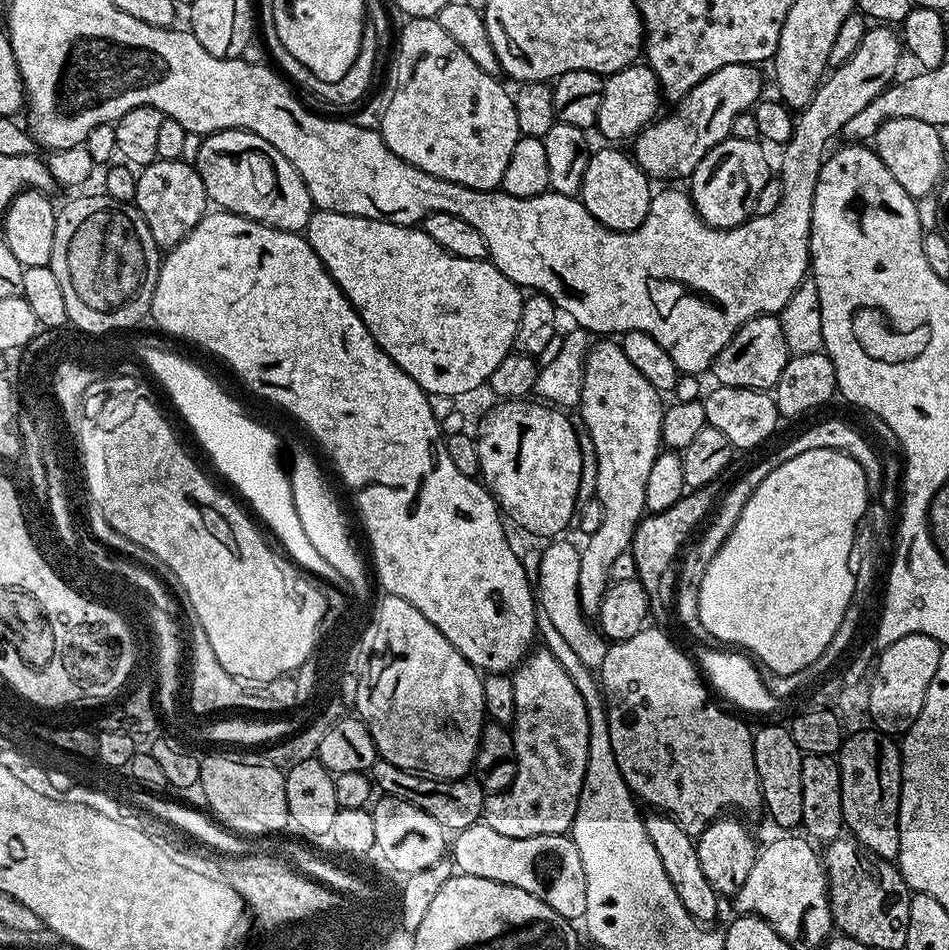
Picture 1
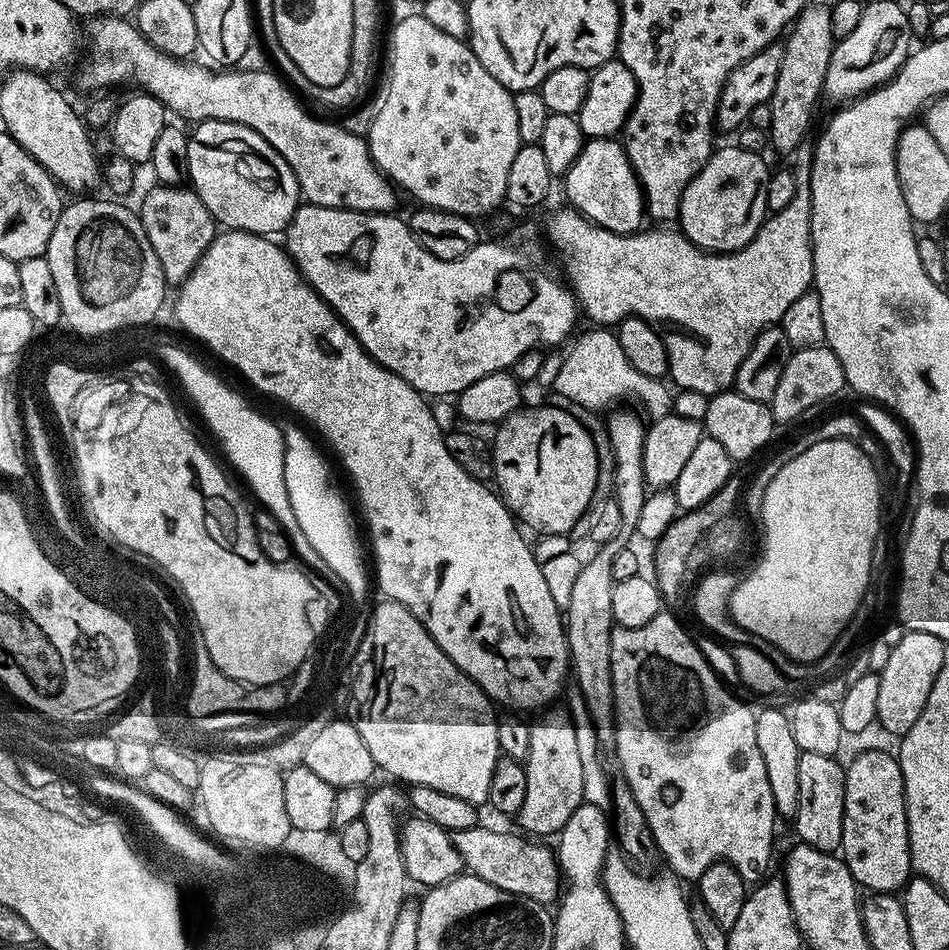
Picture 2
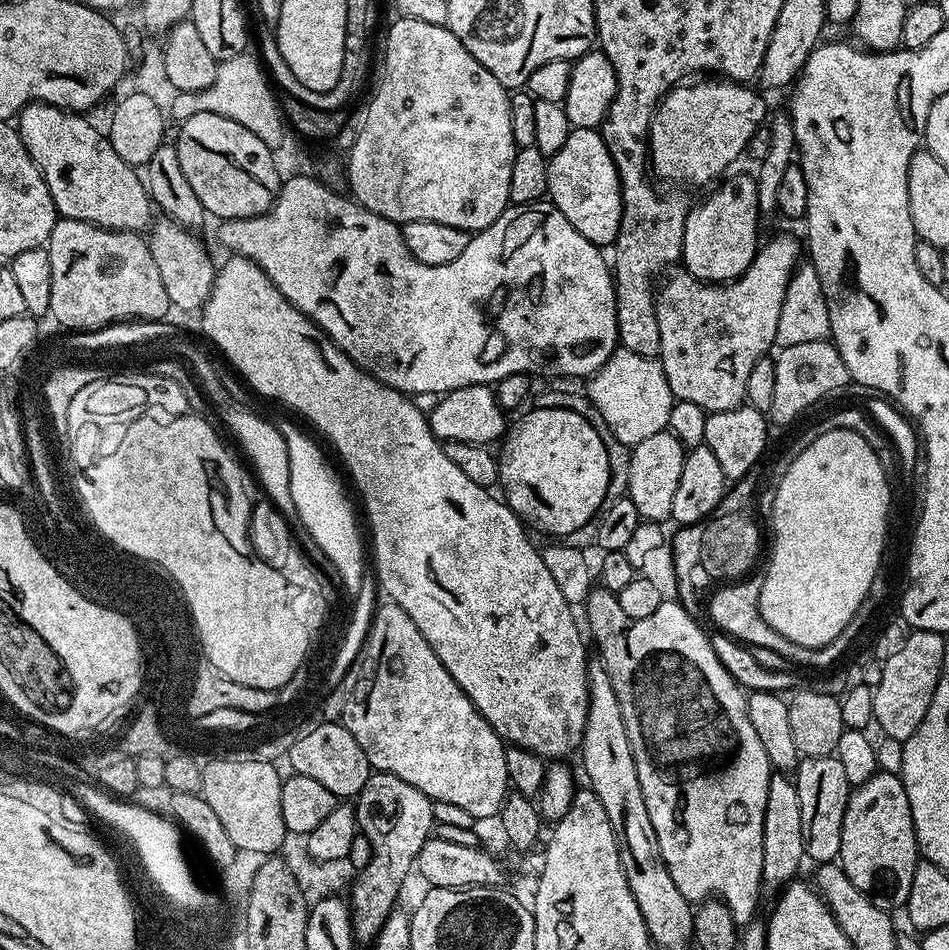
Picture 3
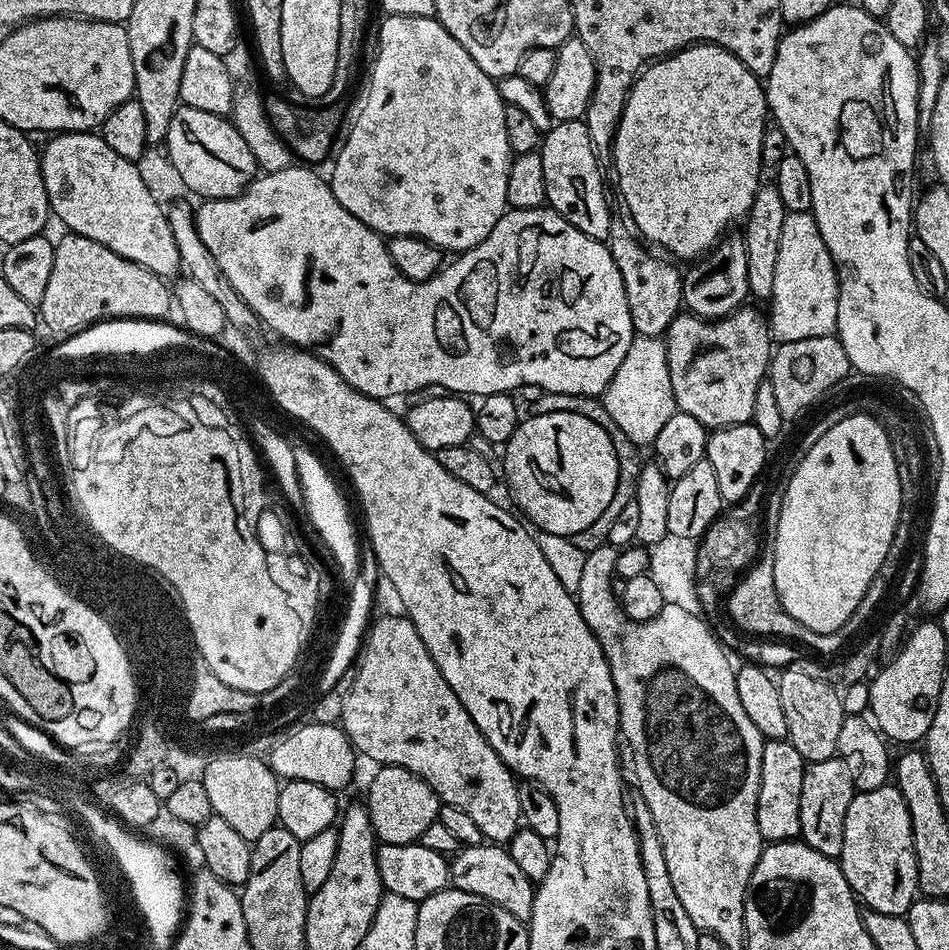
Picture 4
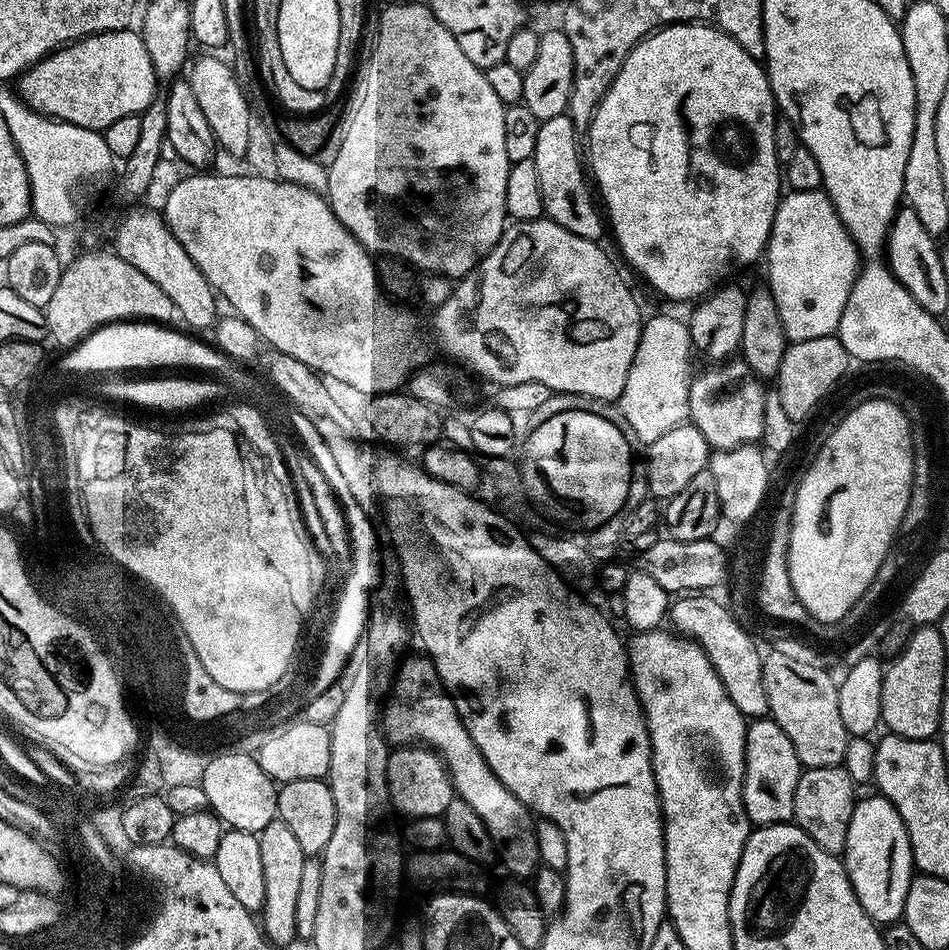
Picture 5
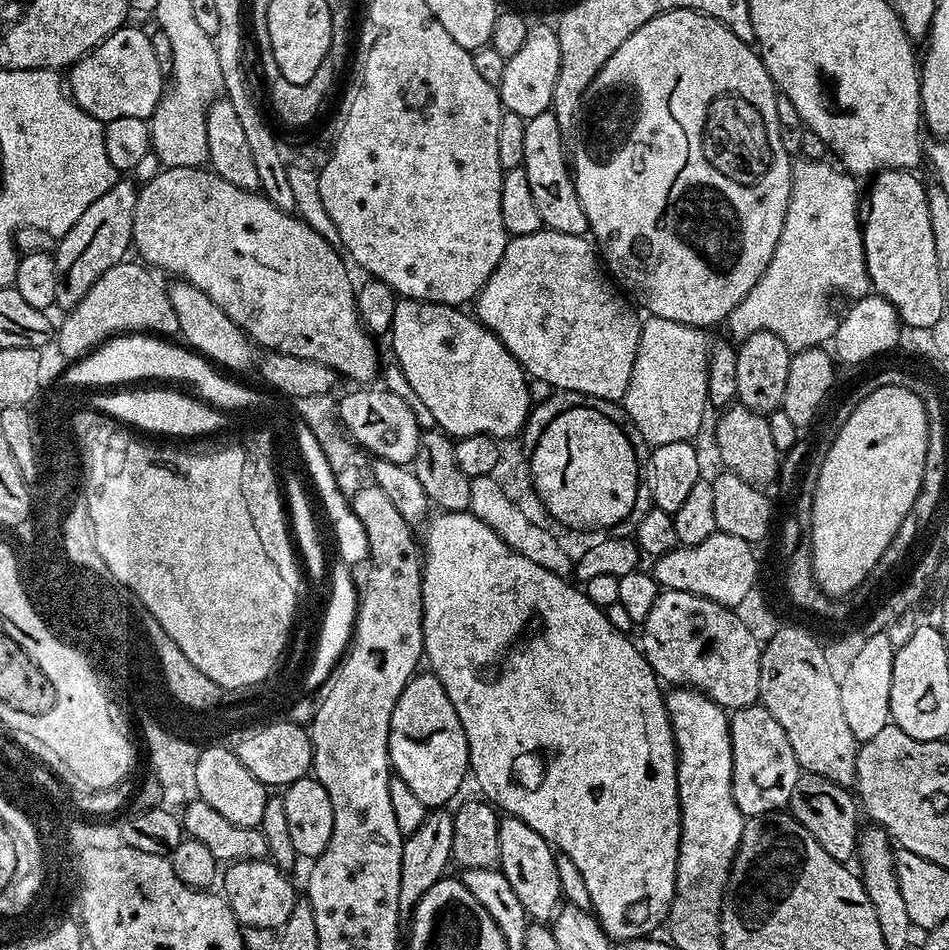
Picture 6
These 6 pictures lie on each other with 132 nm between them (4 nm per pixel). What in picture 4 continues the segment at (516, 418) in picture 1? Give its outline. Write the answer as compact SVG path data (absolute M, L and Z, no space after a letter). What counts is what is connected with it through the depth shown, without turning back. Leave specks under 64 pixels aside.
M551 412L550 414L528 416L527 418L521 419L520 425L514 430L514 434L509 438L507 444L503 445L502 452L504 452L503 479L504 476L508 479L508 488L512 491L512 496L516 499L517 506L524 511L522 513L523 519L533 529L539 530L540 532L572 537L574 534L578 534L578 530L586 530L586 526L590 526L590 522L595 522L598 519L598 514L602 514L602 510L606 510L606 505L610 502L610 498L614 498L614 490L618 486L618 458L615 457L614 436L613 434L607 433L598 422L592 422L590 418L586 418L582 414Z

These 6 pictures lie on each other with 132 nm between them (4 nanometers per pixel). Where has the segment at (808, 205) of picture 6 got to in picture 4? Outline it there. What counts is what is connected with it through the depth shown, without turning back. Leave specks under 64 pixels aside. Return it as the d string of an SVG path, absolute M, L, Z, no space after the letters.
M790 212L782 222L782 246L778 246L778 270L770 301L770 335L773 341L802 342L802 338L833 335L838 322L836 267L822 242L818 222L811 212Z

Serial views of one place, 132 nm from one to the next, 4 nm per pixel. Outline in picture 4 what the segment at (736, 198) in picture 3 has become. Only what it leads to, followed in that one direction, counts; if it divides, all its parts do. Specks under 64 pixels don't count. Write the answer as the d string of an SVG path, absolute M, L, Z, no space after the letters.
M725 235L719 244L715 244L709 252L704 253L699 260L691 265L689 272L683 273L684 278L684 302L683 307L691 315L700 316L703 320L721 320L723 316L729 316L749 299L750 293L746 282L746 246L743 235Z

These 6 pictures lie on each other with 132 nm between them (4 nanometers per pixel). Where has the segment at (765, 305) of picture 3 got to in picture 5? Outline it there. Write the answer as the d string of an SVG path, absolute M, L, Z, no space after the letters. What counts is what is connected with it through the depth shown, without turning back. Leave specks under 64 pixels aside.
M736 358L727 365L725 372L697 371L690 386L688 420L701 431L712 450L730 450L743 444L756 444L763 438L765 385L752 373L743 358Z

